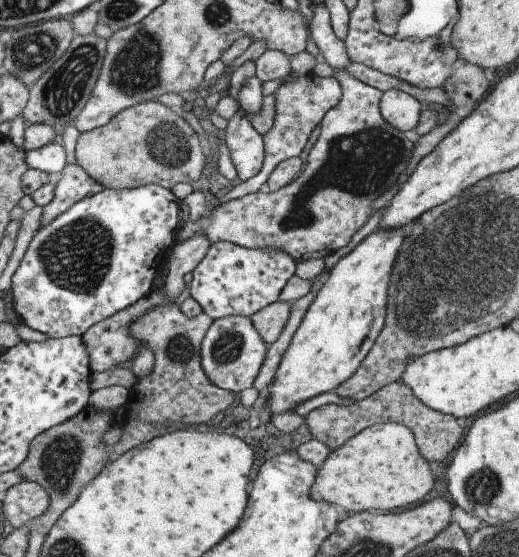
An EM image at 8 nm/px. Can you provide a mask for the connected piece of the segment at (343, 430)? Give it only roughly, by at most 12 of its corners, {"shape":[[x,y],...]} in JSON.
{"shape":[[398,381],[347,407],[305,416],[330,450],[380,422],[409,428],[422,458],[442,462],[464,434],[456,418]]}

